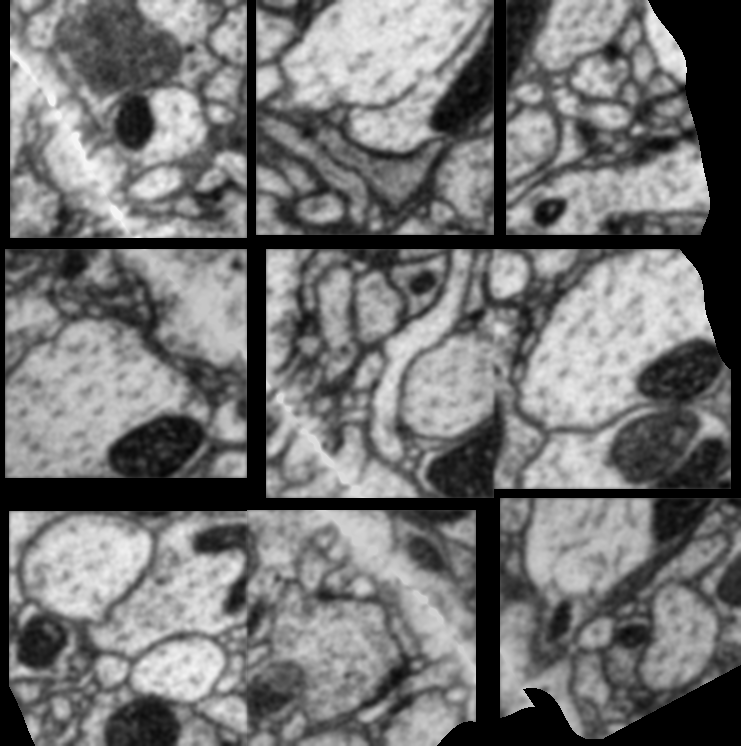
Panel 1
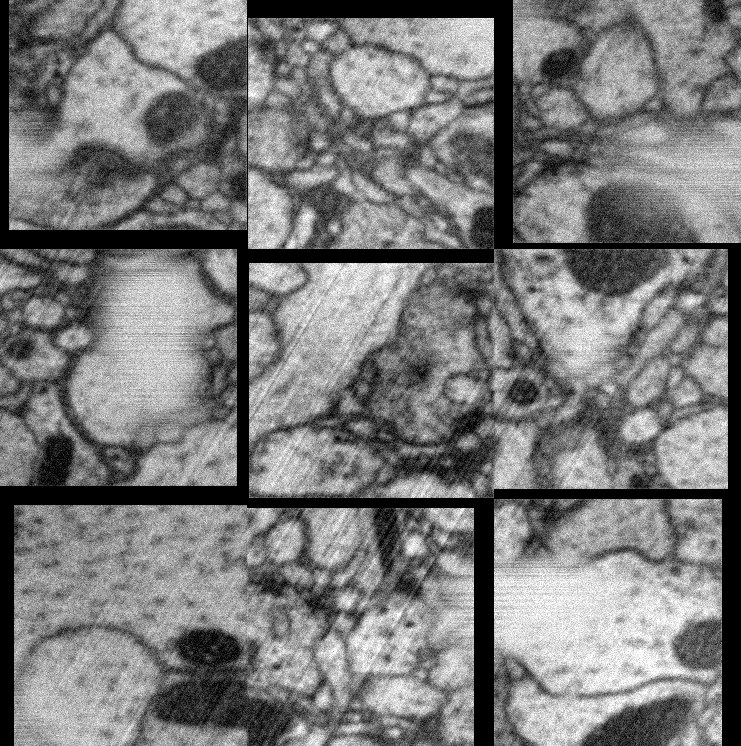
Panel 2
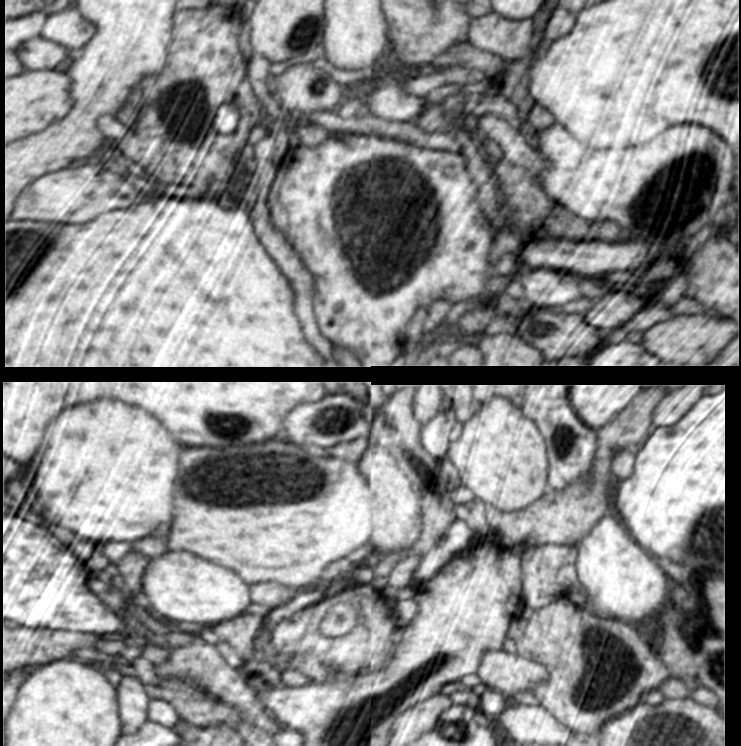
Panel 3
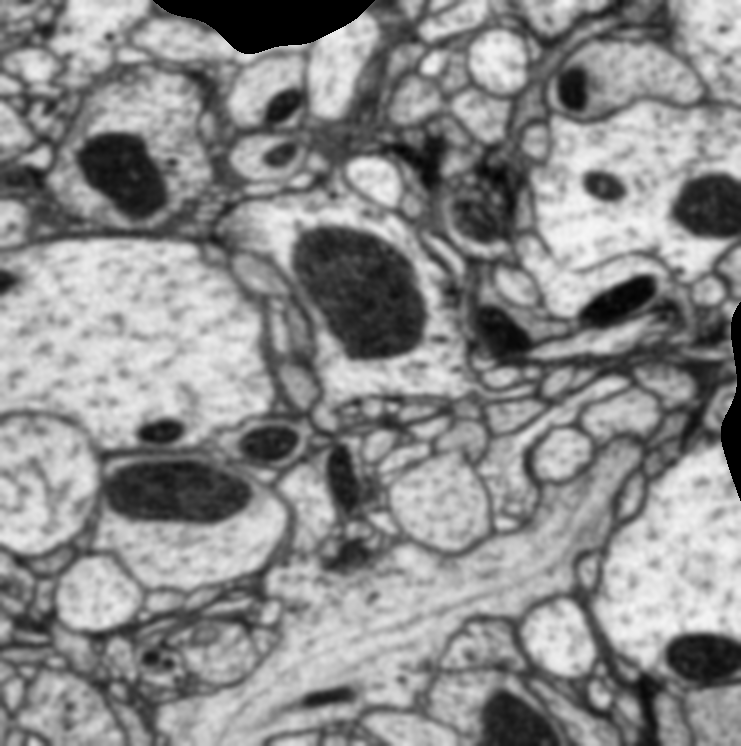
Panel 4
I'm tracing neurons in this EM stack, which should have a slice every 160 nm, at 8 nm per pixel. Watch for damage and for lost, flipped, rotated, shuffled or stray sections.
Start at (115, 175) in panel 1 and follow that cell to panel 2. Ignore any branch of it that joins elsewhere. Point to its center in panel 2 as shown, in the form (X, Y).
(561, 108)

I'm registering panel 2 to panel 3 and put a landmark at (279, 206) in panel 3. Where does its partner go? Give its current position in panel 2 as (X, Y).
(533, 200)

